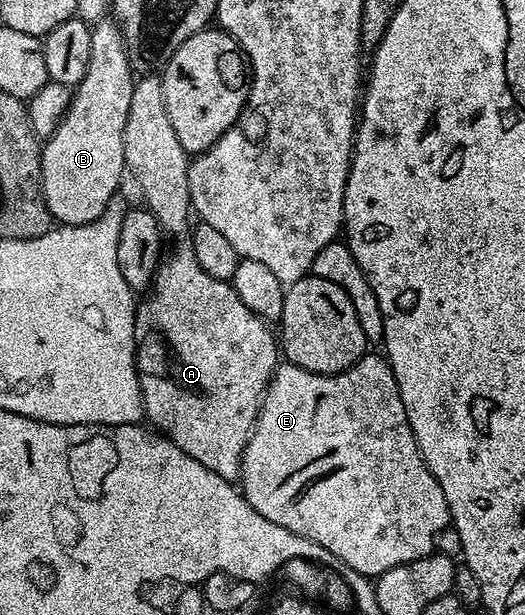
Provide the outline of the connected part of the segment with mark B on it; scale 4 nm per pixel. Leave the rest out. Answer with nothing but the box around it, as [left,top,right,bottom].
[41,18,135,225]

